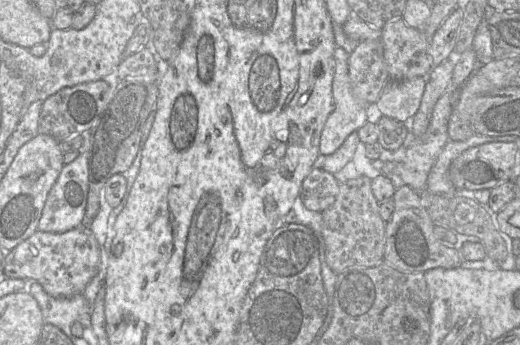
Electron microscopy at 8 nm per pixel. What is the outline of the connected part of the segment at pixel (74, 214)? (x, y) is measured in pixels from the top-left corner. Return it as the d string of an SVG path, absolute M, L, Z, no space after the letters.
M82 151L72 162L65 164L45 202L38 231L64 233L83 226L88 194L88 152Z

